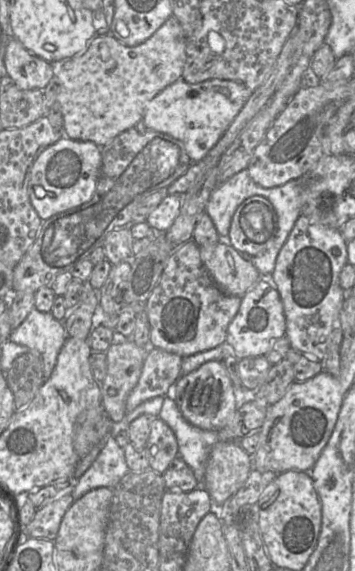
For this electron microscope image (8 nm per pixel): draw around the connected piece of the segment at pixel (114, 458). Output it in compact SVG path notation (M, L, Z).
M109 436L92 465L73 481L72 497L76 501L93 489L113 489L128 472L124 450L113 436Z

